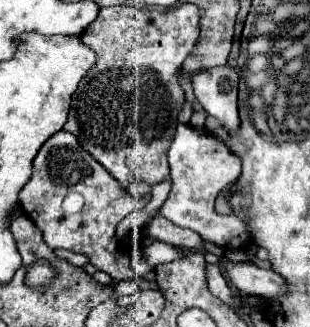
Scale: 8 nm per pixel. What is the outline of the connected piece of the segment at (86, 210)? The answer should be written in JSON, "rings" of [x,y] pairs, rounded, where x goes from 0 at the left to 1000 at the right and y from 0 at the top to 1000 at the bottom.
{"rings":[[[187,401],[148,425],[103,492],[103,547],[58,590],[77,657],[116,682],[161,761],[232,761],[374,859],[439,853],[439,835],[419,823],[419,768],[374,731],[368,700],[413,651],[471,627],[477,609],[432,615],[406,572],[361,547],[219,401]]]}

